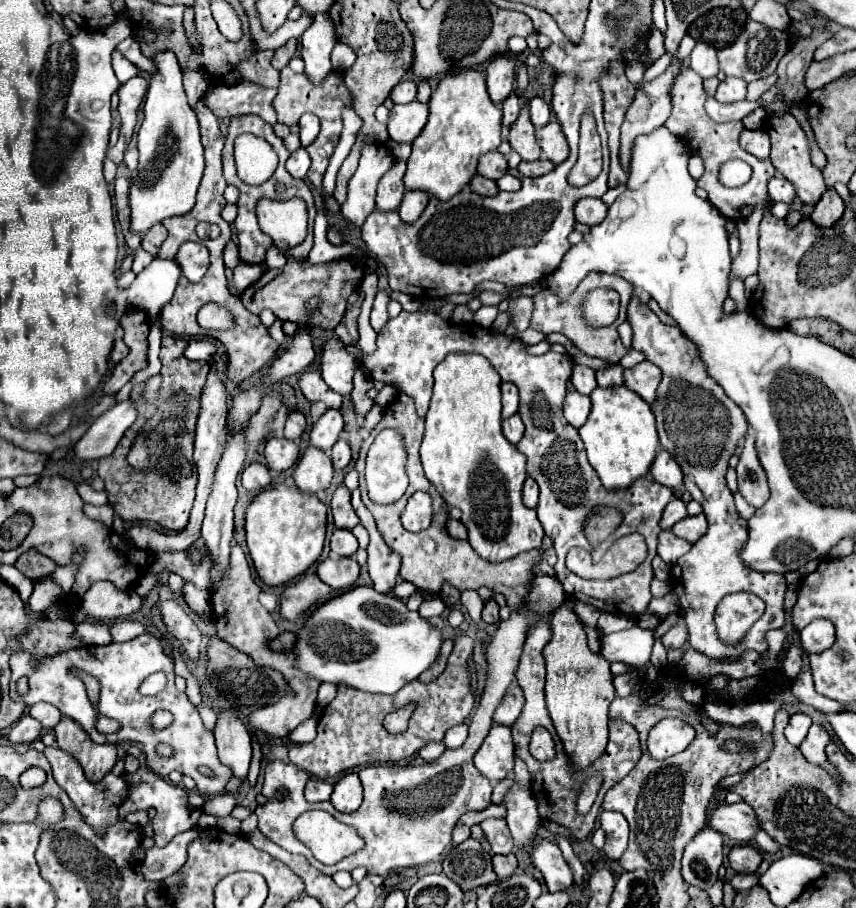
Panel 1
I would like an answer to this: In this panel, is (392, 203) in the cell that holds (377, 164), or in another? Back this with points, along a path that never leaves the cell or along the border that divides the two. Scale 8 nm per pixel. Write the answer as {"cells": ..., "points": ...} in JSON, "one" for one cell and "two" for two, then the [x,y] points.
{"cells":"two","points":[[375,209],[375,197],[377,196],[379,181],[392,167],[395,159]]}

